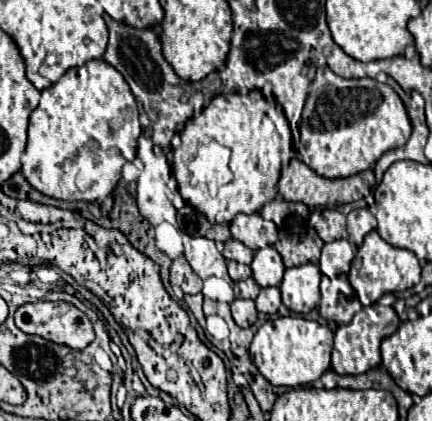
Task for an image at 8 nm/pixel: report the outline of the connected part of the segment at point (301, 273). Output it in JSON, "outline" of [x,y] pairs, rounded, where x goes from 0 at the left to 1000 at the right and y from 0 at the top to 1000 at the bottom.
{"outline":[[[699,627],[662,637],[648,675],[653,717],[662,732],[690,746],[713,746],[741,722],[741,637],[727,627]]]}

